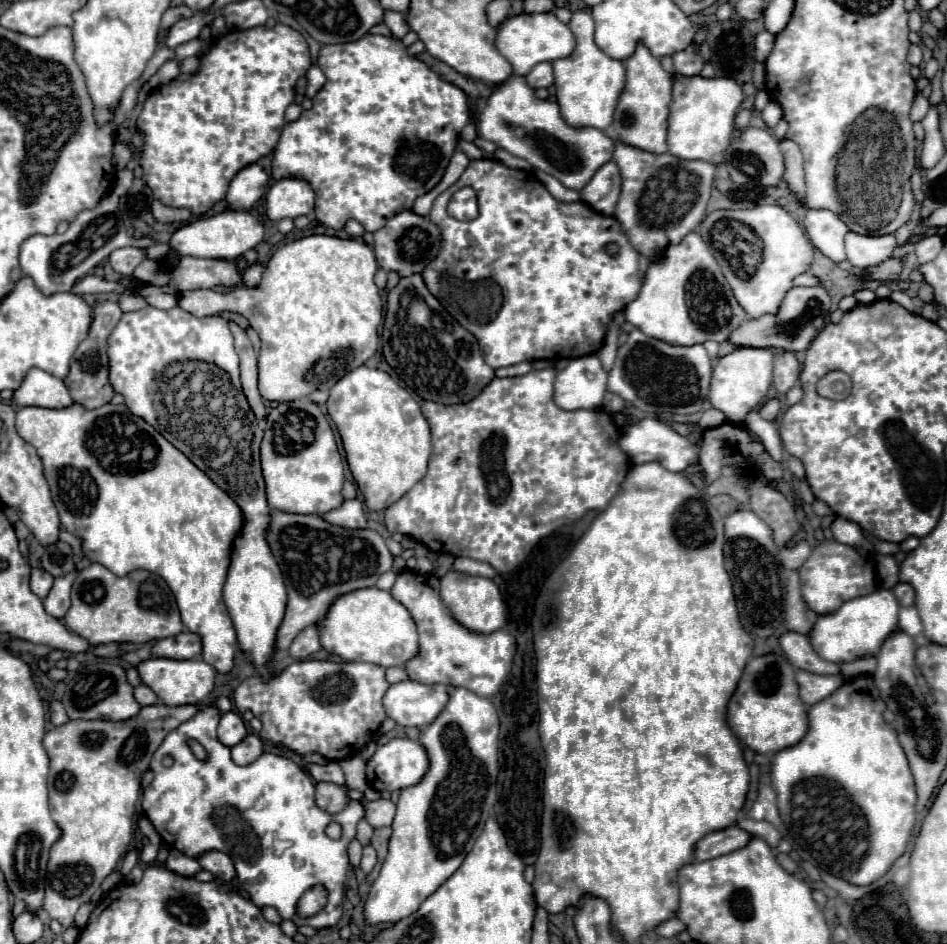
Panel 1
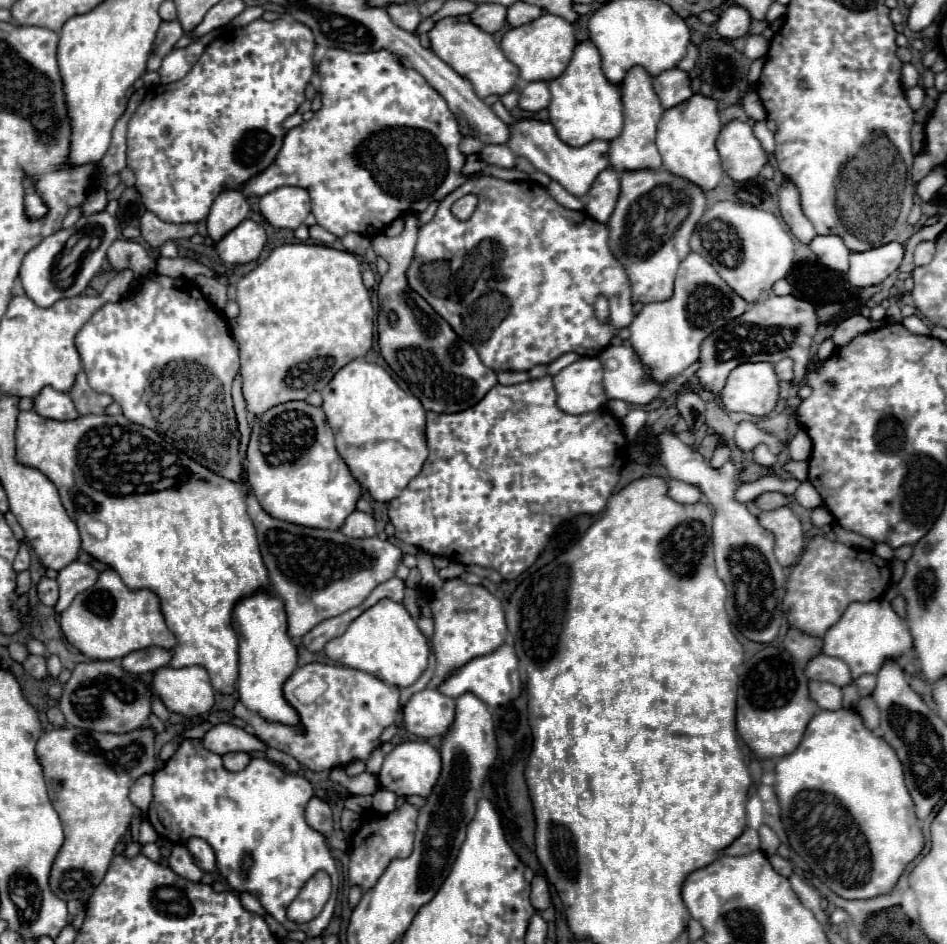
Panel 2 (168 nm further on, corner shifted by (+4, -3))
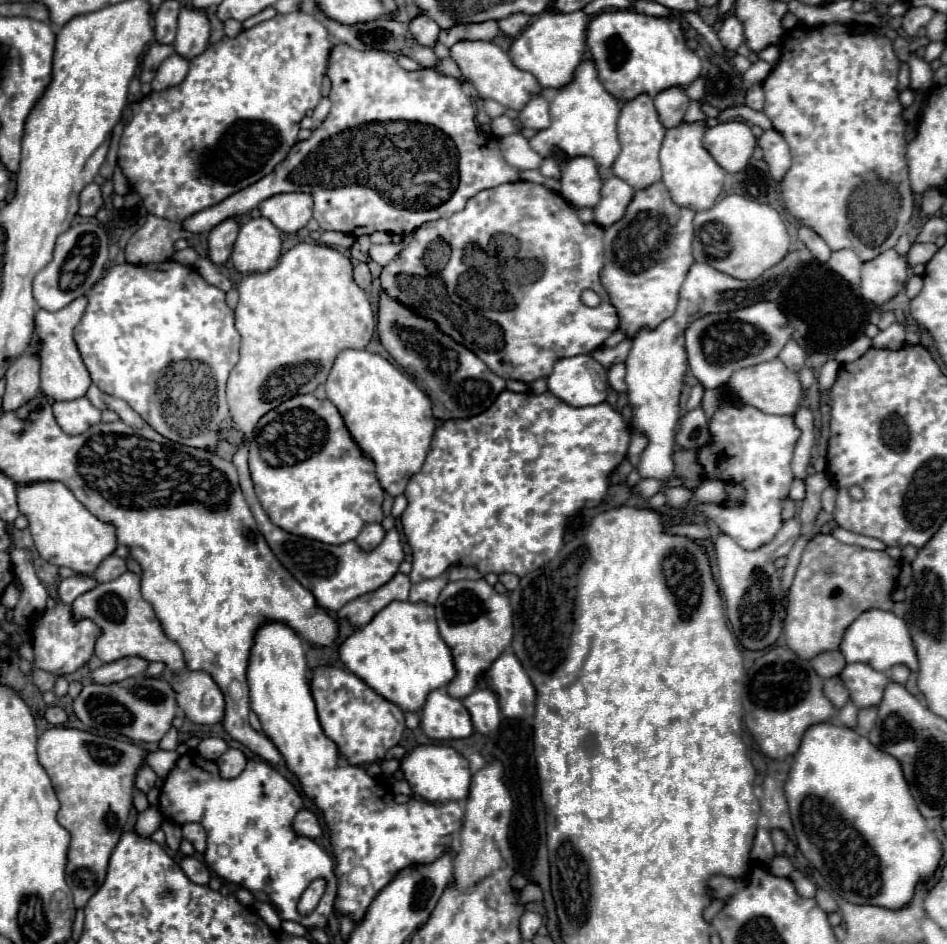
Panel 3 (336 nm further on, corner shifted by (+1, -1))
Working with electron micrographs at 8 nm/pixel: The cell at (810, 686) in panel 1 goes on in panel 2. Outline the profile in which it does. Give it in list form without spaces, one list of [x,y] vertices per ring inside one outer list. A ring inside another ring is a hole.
[[[809,681],[809,695],[811,695],[811,699],[817,701],[817,705],[821,709],[827,709],[827,711],[841,709],[843,693],[837,685],[831,685],[825,681]]]

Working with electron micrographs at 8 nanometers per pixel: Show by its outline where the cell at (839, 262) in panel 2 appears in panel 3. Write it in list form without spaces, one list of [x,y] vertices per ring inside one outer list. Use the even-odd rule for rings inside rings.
[[[850,249],[832,251],[832,255],[828,259],[828,267],[832,271],[836,271],[840,277],[844,277],[848,283],[852,283],[854,287],[860,283],[860,265],[862,265],[862,261]]]

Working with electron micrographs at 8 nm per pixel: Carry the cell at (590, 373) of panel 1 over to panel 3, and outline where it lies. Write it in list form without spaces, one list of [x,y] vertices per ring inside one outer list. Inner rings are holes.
[[[590,355],[560,359],[548,377],[548,391],[572,407],[606,401],[606,369]]]

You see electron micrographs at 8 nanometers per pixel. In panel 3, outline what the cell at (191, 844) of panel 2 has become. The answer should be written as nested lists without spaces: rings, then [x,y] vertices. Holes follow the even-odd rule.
[[[188,823],[188,825],[182,827],[182,835],[184,835],[184,839],[188,839],[194,845],[196,853],[204,855],[204,851],[206,851],[206,831],[204,831],[202,825]]]

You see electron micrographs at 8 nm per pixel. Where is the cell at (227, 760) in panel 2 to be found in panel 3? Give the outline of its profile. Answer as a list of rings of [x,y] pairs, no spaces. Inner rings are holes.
[[[228,749],[220,759],[218,759],[218,767],[220,767],[220,775],[230,779],[242,773],[242,769],[246,767],[246,757],[240,749]]]

